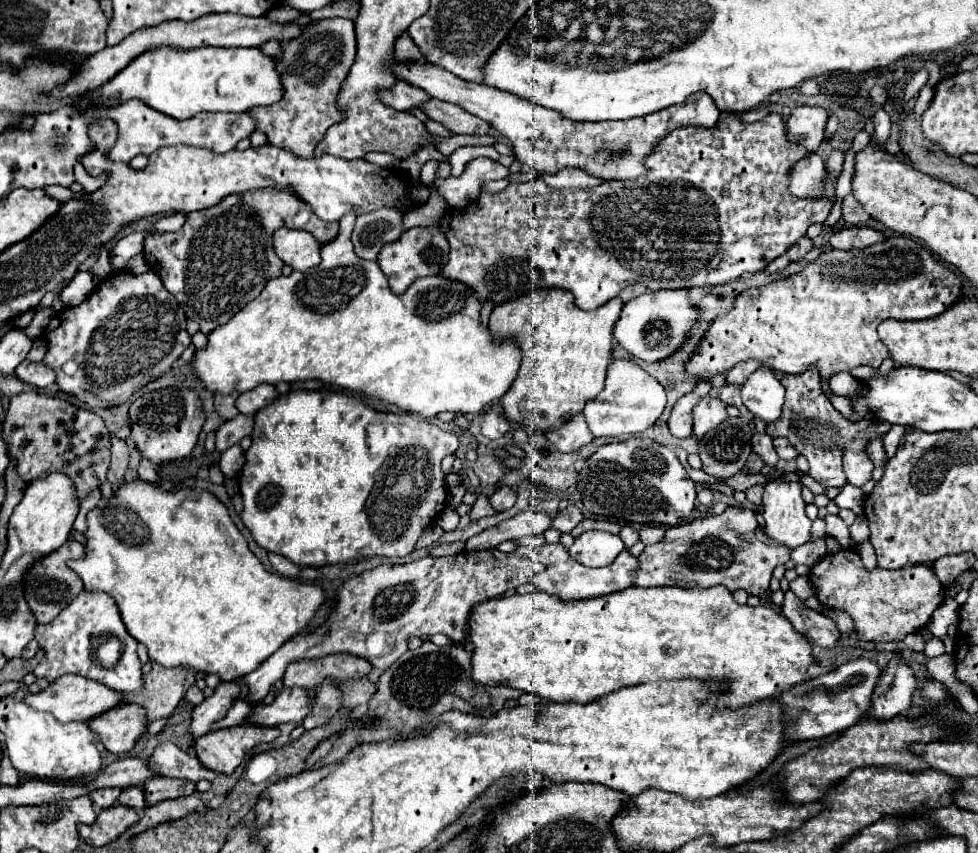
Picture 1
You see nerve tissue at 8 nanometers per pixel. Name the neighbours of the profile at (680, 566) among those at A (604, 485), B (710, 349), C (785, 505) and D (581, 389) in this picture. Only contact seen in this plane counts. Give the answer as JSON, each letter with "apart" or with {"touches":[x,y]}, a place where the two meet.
{"A":{"touches":[681,523]},"B":"apart","C":{"touches":[784,545]},"D":"apart"}

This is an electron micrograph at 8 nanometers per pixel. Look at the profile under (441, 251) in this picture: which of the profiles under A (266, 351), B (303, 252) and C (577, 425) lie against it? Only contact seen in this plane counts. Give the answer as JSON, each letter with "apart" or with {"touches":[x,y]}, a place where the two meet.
{"A":{"touches":[409,287]},"B":"apart","C":"apart"}

